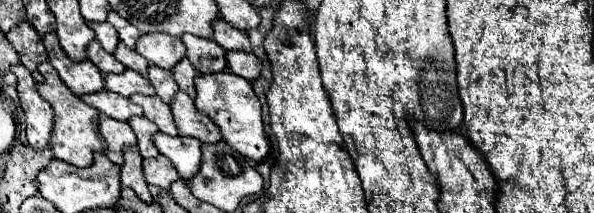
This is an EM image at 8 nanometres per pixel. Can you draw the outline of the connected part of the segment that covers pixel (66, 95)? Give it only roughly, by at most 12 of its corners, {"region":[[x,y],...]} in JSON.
{"region":[[50,63],[38,93],[54,107],[52,153],[90,167],[104,153],[98,109],[76,97]]}

